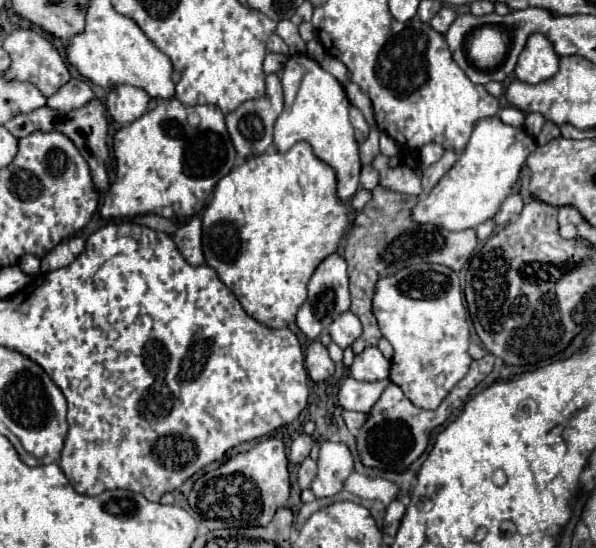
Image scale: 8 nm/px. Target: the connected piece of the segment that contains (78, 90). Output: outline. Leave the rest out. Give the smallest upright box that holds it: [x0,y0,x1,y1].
[47,78,94,114]

